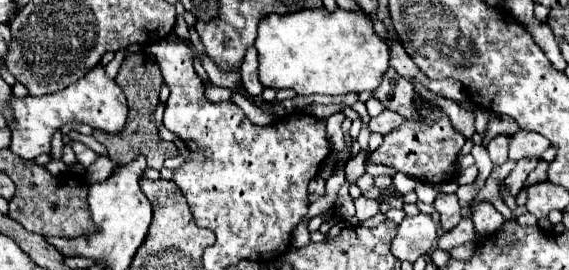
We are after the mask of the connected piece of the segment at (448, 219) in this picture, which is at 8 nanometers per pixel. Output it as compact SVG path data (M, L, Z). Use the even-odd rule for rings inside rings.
M438 194L434 200L434 208L440 214L440 226L442 230L452 230L454 226L458 226L458 222L462 220L460 216L460 204L458 204L458 196L456 194Z

